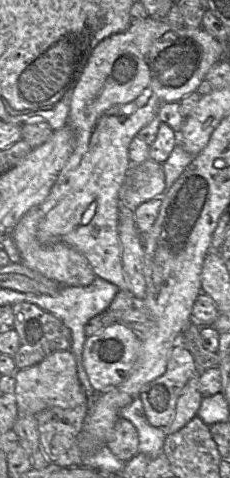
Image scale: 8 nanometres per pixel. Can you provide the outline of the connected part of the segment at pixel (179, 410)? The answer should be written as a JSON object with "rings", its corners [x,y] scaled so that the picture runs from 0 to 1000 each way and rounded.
{"rings":[[[843,787],[822,793],[774,831],[761,870],[743,885],[717,893],[722,910],[783,900],[857,870],[878,833],[883,828],[861,814],[861,787]]]}

